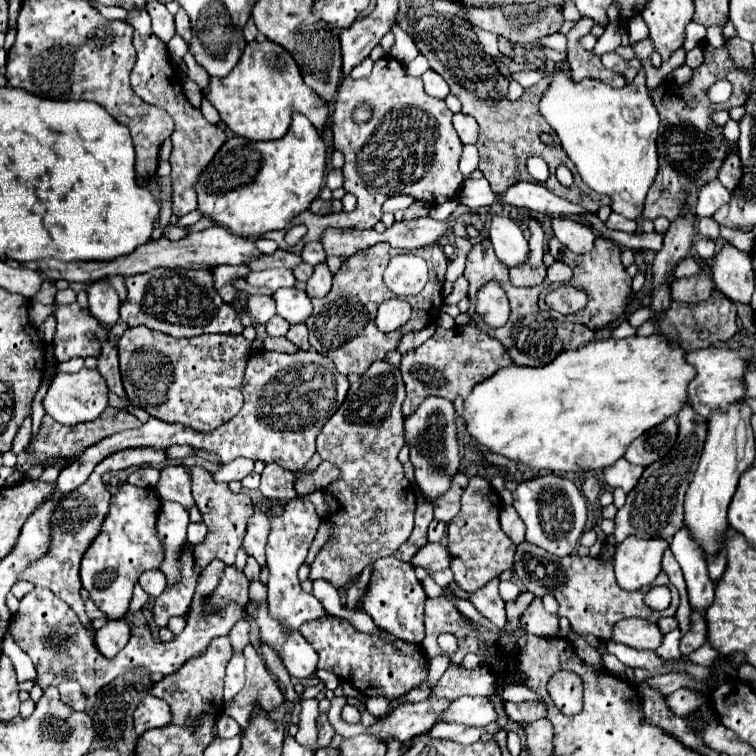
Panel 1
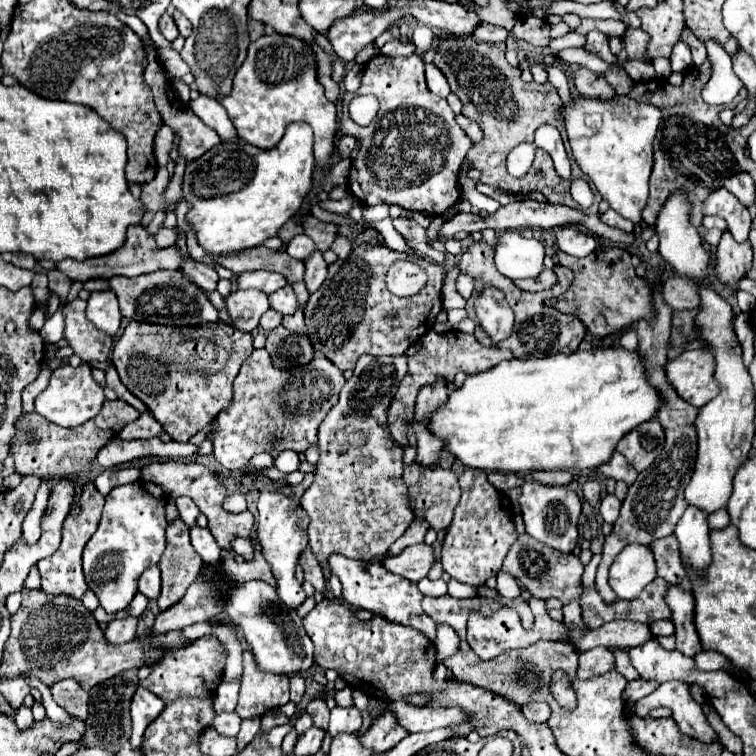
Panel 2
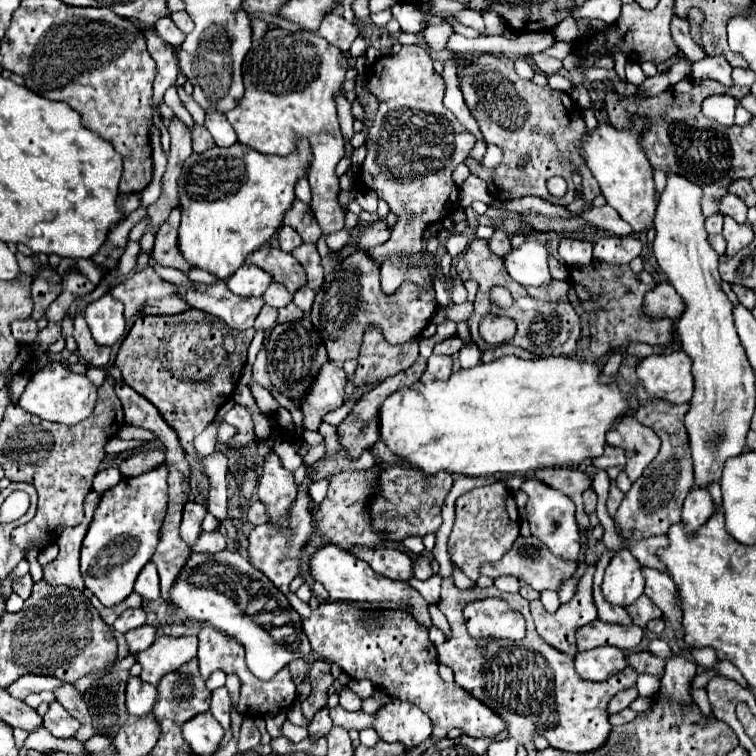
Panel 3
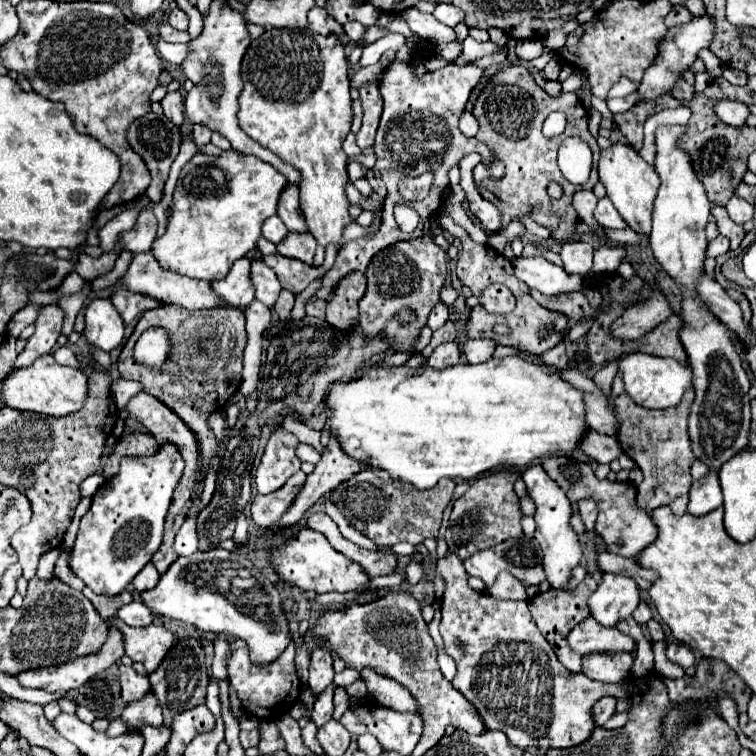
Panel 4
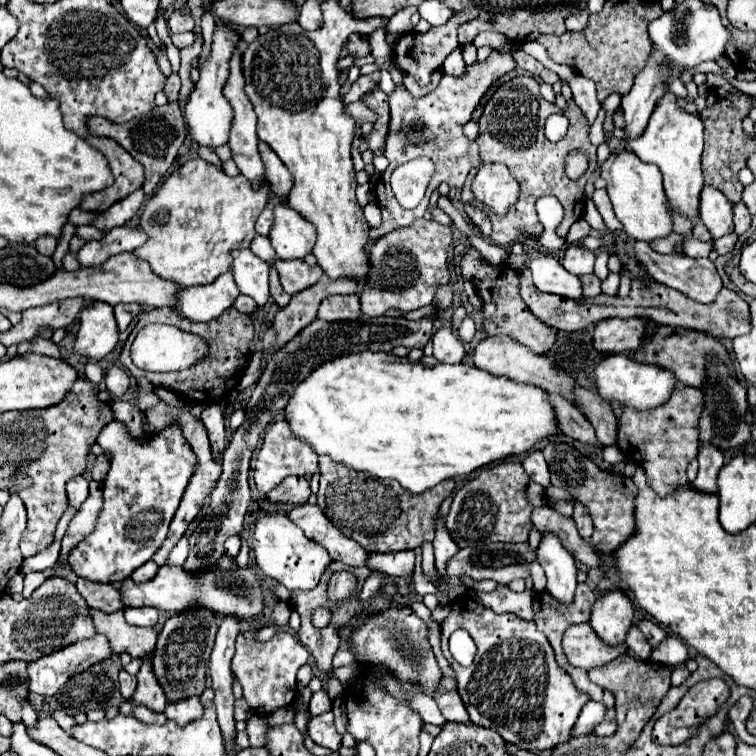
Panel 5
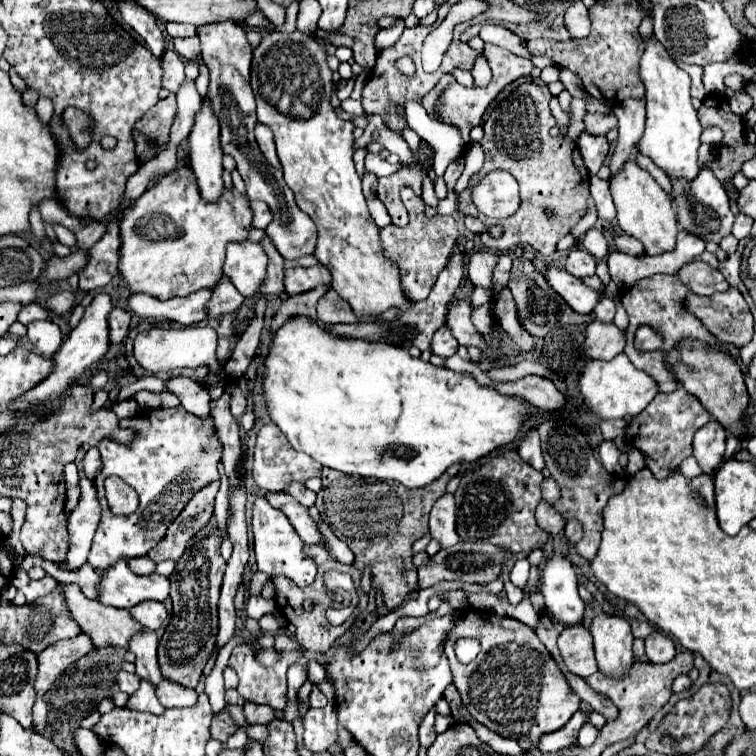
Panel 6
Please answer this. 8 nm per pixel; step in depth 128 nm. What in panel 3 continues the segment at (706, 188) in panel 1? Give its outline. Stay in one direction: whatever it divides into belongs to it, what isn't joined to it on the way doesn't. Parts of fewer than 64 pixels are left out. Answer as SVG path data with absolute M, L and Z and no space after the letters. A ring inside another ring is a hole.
M734 194L722 196L718 208L720 208L720 214L734 218L738 224L744 224L744 222L746 222L746 212L748 212L748 208L746 208L746 204L744 204L738 196L734 196Z

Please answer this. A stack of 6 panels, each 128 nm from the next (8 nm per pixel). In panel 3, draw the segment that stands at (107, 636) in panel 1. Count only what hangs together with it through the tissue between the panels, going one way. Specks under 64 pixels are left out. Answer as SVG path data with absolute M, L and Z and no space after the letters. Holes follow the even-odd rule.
M128 608L120 618L116 618L114 628L116 628L118 632L126 634L128 630L134 630L134 628L138 628L138 626L142 626L142 624L146 624L146 614L144 614L144 610L142 610L142 608L136 608L136 610Z

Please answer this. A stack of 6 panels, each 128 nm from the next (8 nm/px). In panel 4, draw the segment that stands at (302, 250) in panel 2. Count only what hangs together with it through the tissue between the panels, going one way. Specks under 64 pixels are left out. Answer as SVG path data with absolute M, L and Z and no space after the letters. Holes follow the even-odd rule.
M272 216L272 218L268 218L268 220L264 222L264 228L262 228L262 234L264 234L264 238L268 238L270 242L278 244L278 242L282 242L282 240L286 238L288 230L286 230L284 222L282 222L282 220L278 218L278 216Z

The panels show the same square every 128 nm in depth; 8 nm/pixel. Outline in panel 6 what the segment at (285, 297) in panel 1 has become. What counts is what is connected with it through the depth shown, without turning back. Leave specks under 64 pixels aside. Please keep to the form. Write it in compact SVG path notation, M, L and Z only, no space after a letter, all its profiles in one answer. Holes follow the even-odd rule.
M250 240L228 244L222 270L242 296L254 298L266 280L266 254L260 244Z

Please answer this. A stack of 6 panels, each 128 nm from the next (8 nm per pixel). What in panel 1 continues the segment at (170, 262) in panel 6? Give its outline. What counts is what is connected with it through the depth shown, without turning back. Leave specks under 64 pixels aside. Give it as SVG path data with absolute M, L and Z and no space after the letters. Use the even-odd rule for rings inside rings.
M294 112L292 126L288 134L276 142L250 142L246 138L234 136L226 140L220 152L214 156L212 164L202 172L196 194L198 194L198 208L204 216L212 218L220 226L232 228L232 232L240 236L262 236L270 230L282 230L290 224L292 218L302 214L310 208L310 202L320 194L326 176L326 142L322 132L304 116Z

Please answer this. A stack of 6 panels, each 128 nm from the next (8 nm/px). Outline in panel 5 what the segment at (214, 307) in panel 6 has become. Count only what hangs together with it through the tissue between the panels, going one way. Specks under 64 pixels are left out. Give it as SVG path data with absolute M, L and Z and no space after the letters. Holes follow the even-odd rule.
M238 296L236 298L236 304L234 304L240 312L244 312L244 314L254 314L256 310L258 310L258 304L252 300L252 298L248 298L248 296Z

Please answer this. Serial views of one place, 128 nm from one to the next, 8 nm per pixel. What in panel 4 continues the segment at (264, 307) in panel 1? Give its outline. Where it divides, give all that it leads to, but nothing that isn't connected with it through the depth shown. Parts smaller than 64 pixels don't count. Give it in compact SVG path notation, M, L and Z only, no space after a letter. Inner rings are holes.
M150 252L136 254L132 264L130 264L130 270L126 272L126 276L122 280L118 280L112 288L108 288L108 292L114 294L120 288L128 288L132 292L144 292L148 296L154 296L154 298L166 302L166 304L176 304L176 306L182 306L186 310L230 306L230 304L224 304L224 300L220 300L220 296L216 296L216 292L212 290L212 282L208 282L208 280L192 280L188 276L180 276L176 272L162 270L160 264L156 262L156 258Z

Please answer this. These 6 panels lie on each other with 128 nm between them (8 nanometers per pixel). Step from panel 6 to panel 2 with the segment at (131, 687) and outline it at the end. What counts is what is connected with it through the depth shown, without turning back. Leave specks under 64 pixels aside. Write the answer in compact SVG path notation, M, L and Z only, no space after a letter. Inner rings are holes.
M138 688L136 696L132 698L132 736L130 736L130 744L132 750L138 750L142 744L142 734L148 728L148 724L152 720L158 718L158 714L164 710L164 702L158 696L152 696L152 692L148 692L146 688Z

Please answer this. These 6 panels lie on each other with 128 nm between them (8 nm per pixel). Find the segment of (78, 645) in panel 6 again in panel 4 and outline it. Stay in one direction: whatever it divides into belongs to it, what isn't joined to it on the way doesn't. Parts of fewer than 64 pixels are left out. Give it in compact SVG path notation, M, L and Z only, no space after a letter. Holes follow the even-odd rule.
M112 626L104 650L96 656L84 656L84 660L72 660L72 664L62 664L60 668L38 668L32 672L20 672L18 682L24 688L40 688L46 692L68 692L80 688L94 674L108 670L118 658L124 656L124 636Z

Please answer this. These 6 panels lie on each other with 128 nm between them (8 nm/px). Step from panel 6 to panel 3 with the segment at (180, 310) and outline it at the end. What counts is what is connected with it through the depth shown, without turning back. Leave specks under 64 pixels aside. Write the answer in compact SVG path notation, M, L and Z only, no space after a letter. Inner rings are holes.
M240 266L228 280L228 288L238 296L262 296L270 286L272 276L256 266Z

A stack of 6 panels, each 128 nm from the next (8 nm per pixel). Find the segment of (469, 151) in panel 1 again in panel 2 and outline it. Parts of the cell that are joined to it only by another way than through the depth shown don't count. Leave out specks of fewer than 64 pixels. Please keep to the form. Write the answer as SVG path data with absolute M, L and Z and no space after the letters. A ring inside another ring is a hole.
M464 160L462 162L462 166L460 166L460 192L462 192L462 198L464 200L468 200L472 206L476 206L478 210L486 210L486 212L496 212L498 210L498 202L496 200L492 200L492 198L486 198L484 194L480 194L478 190L476 190L476 184L474 184L474 180L470 180L466 174L468 174L468 170L472 168L472 162L470 160Z

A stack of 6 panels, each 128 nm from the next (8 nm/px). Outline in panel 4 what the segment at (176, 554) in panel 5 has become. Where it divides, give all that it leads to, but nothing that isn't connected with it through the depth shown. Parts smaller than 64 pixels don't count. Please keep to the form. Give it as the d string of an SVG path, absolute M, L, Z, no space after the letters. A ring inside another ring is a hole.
M198 514L194 516L188 516L182 524L182 528L178 530L176 534L176 542L174 542L174 548L178 552L178 556L190 556L198 550L198 536L196 536L196 518Z

